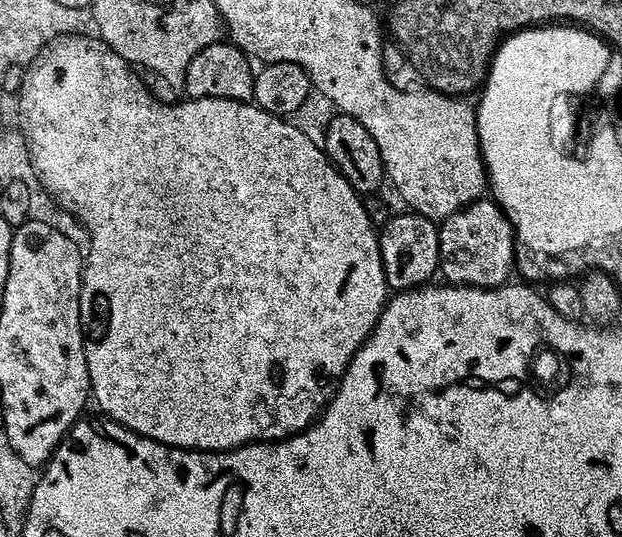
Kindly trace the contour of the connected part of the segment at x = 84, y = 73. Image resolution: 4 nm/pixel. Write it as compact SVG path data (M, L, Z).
M79 32L79 33L77 33L77 34L62 34L62 35L60 35L60 37L59 37L59 38L53 38L53 39L52 39L52 40L51 40L51 41L50 41L50 42L49 42L49 44L47 44L47 46L46 46L46 47L45 47L45 48L44 48L44 49L43 49L43 50L41 50L41 51L40 51L40 53L38 53L38 54L37 54L37 55L36 55L36 57L35 57L35 58L34 58L34 59L33 59L33 60L32 60L32 61L31 61L31 62L30 62L30 65L29 65L29 66L27 66L27 67L26 67L26 68L25 68L25 70L24 70L24 73L23 73L23 74L22 74L22 75L21 75L21 78L20 78L20 79L22 79L22 91L20 91L20 90L18 90L18 91L17 91L17 94L16 94L16 95L17 95L17 97L18 97L18 108L19 108L19 112L20 112L20 114L21 114L21 129L22 129L22 133L23 133L23 134L24 134L24 135L25 135L25 138L26 138L26 142L27 142L27 144L28 144L28 146L29 146L29 148L30 148L30 156L31 156L31 164L32 164L32 168L33 168L33 169L34 169L34 170L35 170L35 176L36 176L36 178L37 178L37 185L38 185L38 186L39 186L39 187L41 187L41 189L42 189L42 190L43 190L43 191L45 191L45 193L47 193L47 194L49 194L49 195L50 195L50 197L51 197L51 198L53 198L53 200L54 200L54 202L55 202L55 204L57 204L57 205L58 205L58 206L63 206L63 208L64 208L64 209L66 209L66 210L67 210L67 212L69 212L69 214L73 214L73 215L74 215L74 217L75 217L75 218L77 218L77 219L78 219L78 221L79 221L79 222L81 222L81 223L82 223L82 225L83 225L83 226L85 226L85 228L86 228L86 233L87 233L87 235L88 235L88 249L87 249L87 250L86 250L86 251L85 251L85 254L84 254L84 265L83 265L83 268L82 268L82 287L81 287L81 288L80 288L80 324L81 324L81 325L82 325L82 339L83 339L83 340L84 340L84 352L85 352L85 353L86 353L86 363L87 363L87 364L88 364L88 376L89 376L89 377L90 377L90 392L91 392L91 395L92 395L92 398L93 398L93 401L94 401L94 402L95 402L95 403L96 403L96 402L97 402L97 401L98 401L98 406L99 406L99 408L100 408L100 409L102 409L102 410L99 410L99 411L101 411L101 413L102 413L102 414L103 414L103 415L105 415L105 417L107 417L107 418L109 418L109 419L110 419L110 421L112 421L112 422L118 422L118 423L120 423L120 424L121 424L121 425L122 425L122 426L124 426L124 427L126 427L126 429L127 429L127 430L131 430L131 431L132 431L132 432L136 432L136 433L137 433L137 434L143 434L143 435L144 435L144 436L145 436L145 437L146 437L146 438L151 438L151 439L152 439L152 440L156 440L156 441L157 441L157 442L159 442L159 443L160 443L160 444L164 444L164 445L165 445L165 446L178 446L178 447L180 447L180 449L181 449L181 450L216 450L216 451L219 451L219 450L235 450L235 449L236 449L236 448L237 448L237 447L238 447L238 446L249 446L249 445L250 445L250 443L252 443L252 442L268 442L268 441L271 441L271 440L281 440L281 439L284 439L284 438L288 438L288 437L290 437L290 435L291 435L291 434L298 434L298 433L300 433L300 431L302 431L302 430L306 430L306 429L307 429L307 428L309 428L309 427L310 427L310 424L311 424L311 422L313 422L313 421L315 421L315 419L317 419L317 417L318 417L318 415L319 415L319 414L321 414L321 413L322 413L322 411L323 411L323 409L324 409L324 407L325 407L325 405L326 405L326 403L327 403L327 402L329 402L329 401L330 401L330 399L331 399L331 398L333 398L333 396L334 396L334 391L335 391L335 390L337 390L337 389L338 389L338 383L339 383L339 382L341 382L341 381L342 381L342 374L343 374L343 372L344 372L344 371L346 371L346 369L347 369L347 368L348 368L348 364L349 364L349 363L350 363L350 361L352 361L352 359L354 359L354 357L355 357L355 356L356 356L356 352L357 352L357 351L358 351L358 350L359 350L359 348L361 348L361 347L362 347L362 343L363 343L363 342L365 342L365 340L366 340L366 338L367 338L367 337L368 337L368 336L369 336L369 334L370 334L370 333L372 333L372 332L373 332L373 330L374 330L374 325L375 325L375 324L376 324L376 323L378 323L378 317L379 317L379 316L380 316L380 312L381 312L381 311L382 311L382 309L383 309L383 308L384 308L384 307L386 307L386 304L387 304L387 301L388 301L388 287L387 287L387 284L386 284L386 277L385 277L385 276L384 276L384 264L383 264L383 263L382 263L382 257L381 257L381 256L380 256L380 248L379 248L379 247L378 247L378 230L377 230L377 229L376 229L376 227L375 227L375 225L374 225L374 222L373 222L373 221L372 221L372 220L368 220L368 212L367 212L367 211L366 211L366 203L365 203L365 201L363 201L363 199L362 199L362 198L361 198L361 197L360 197L360 195L359 195L359 193L358 193L358 191L356 191L356 190L354 190L354 189L353 189L353 188L352 188L352 184L348 184L348 180L347 180L347 179L346 179L346 177L344 177L344 176L343 176L343 175L342 175L342 173L340 173L340 171L338 171L338 167L337 167L337 166L333 166L333 165L332 165L332 163L330 163L330 159L329 159L329 158L327 158L327 156L326 156L326 151L325 151L325 150L323 150L323 149L322 149L322 147L321 147L321 145L319 145L319 143L317 143L317 142L313 142L313 141L312 141L312 140L308 140L308 136L304 136L304 132L300 132L300 128L296 128L296 127L295 127L295 126L294 126L294 123L293 123L293 121L290 121L290 120L287 120L287 119L286 119L286 118L285 118L285 117L282 117L282 116L279 116L279 115L277 115L277 114L266 114L266 113L265 113L265 112L263 112L263 111L262 111L262 109L261 109L261 108L259 108L259 106L255 106L255 105L254 105L254 103L253 103L253 101L249 101L249 102L237 102L237 101L236 101L236 100L220 100L220 99L219 99L219 98L196 98L196 99L193 99L193 100L178 100L178 101L176 101L176 102L174 102L174 103L173 103L173 104L171 104L171 103L168 103L168 102L160 102L160 101L157 101L157 100L156 100L156 99L155 99L155 97L154 97L154 95L153 95L153 93L152 93L152 90L151 90L151 87L150 87L150 86L149 86L149 85L147 85L147 86L145 86L145 84L144 84L144 83L142 83L142 82L141 82L141 80L140 80L140 79L138 79L138 78L137 78L137 76L136 76L136 75L134 75L134 74L137 74L137 73L136 73L136 70L135 70L135 67L133 67L133 66L131 66L131 65L130 65L130 63L129 63L129 62L126 62L126 61L125 61L125 60L123 60L123 58L121 58L121 56L120 56L120 55L119 55L119 54L118 54L118 53L116 53L116 51L114 51L114 50L113 50L113 48L112 48L112 47L110 47L110 45L108 45L108 43L106 43L106 42L103 42L103 41L102 41L102 39L101 39L101 38L99 38L99 37L97 37L97 36L91 36L91 38L89 38L89 36L88 36L88 35L89 35L89 33L86 33L86 32Z

